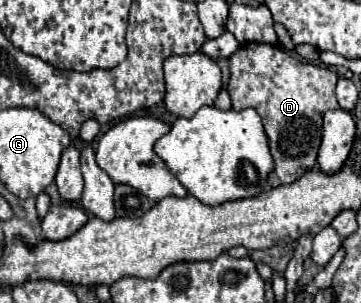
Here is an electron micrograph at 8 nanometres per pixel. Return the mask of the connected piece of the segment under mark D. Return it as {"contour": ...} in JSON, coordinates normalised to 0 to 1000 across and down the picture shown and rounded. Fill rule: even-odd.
{"contour":[[[684,139],[634,191],[640,257],[629,304],[645,363],[701,356],[717,370],[762,554],[745,574],[745,614],[806,607],[878,535],[889,475],[889,396],[906,363],[939,356],[928,323],[934,244],[823,198],[762,145]]]}

